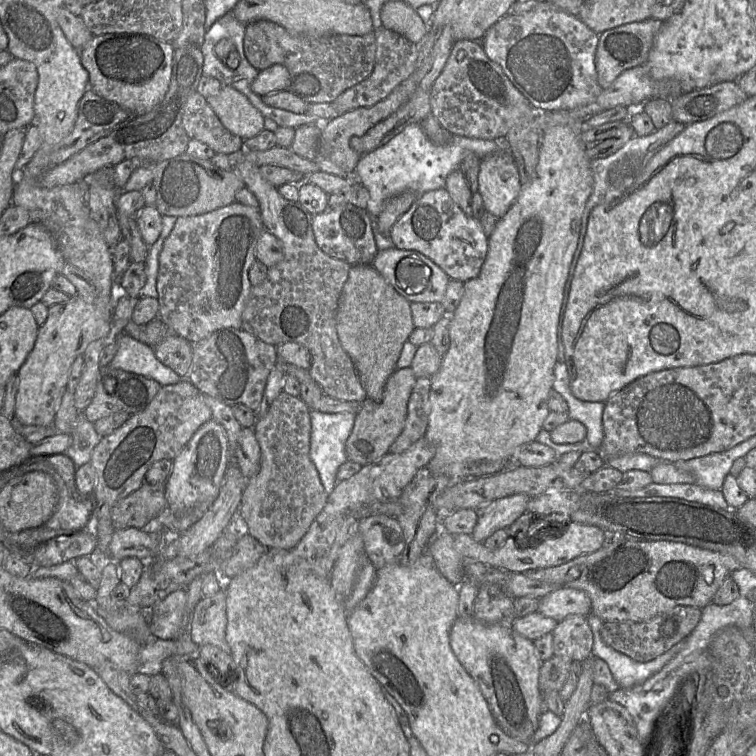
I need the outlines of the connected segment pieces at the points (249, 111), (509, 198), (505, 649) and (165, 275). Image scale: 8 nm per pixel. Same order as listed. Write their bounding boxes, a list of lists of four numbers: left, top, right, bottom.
[[206,85,265,140],[478,152,522,217],[449,617,544,743],[157,202,264,343]]

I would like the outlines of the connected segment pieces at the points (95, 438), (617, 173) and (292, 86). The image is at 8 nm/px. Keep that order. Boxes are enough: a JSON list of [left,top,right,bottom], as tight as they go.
[[65,413,103,468],[579,120,686,240],[243,20,376,104]]

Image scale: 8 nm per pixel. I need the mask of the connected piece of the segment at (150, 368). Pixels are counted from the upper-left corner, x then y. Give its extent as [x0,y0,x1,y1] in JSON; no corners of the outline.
[106,334,181,386]

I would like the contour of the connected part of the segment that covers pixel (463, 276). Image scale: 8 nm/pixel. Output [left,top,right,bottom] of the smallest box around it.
[389,188,488,283]

